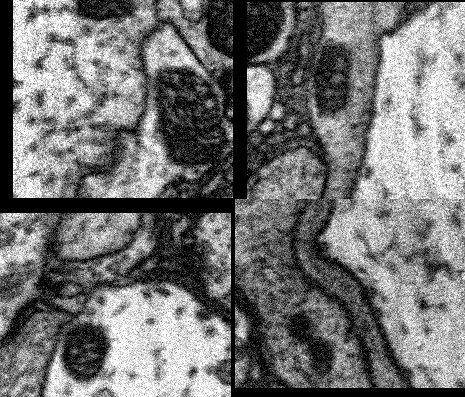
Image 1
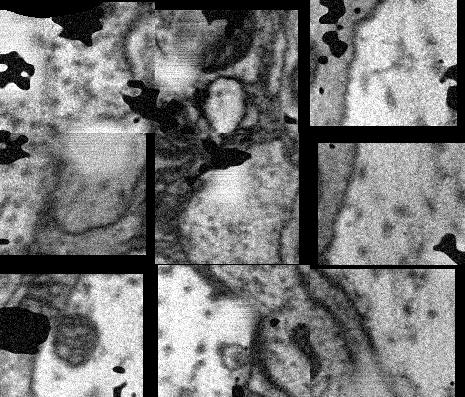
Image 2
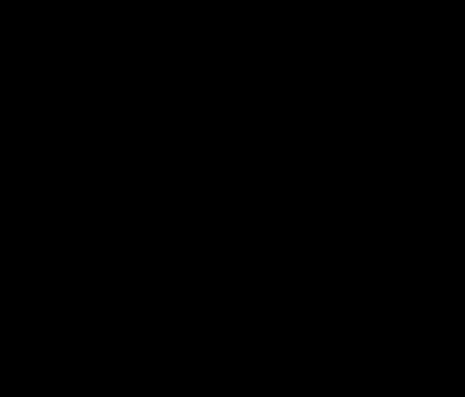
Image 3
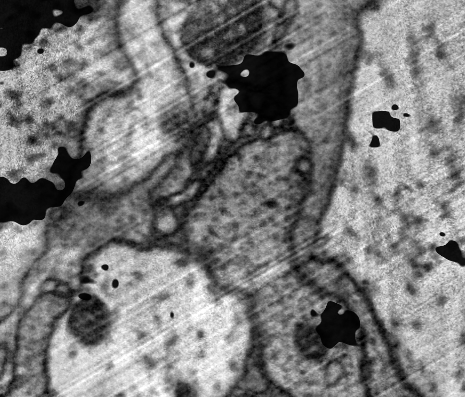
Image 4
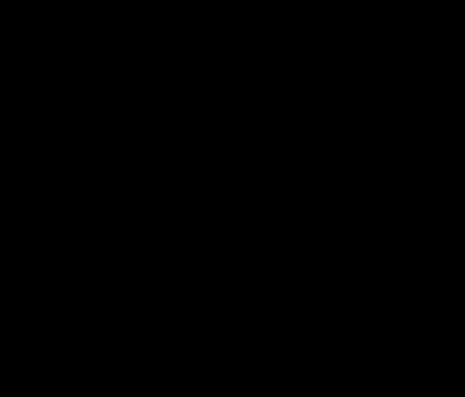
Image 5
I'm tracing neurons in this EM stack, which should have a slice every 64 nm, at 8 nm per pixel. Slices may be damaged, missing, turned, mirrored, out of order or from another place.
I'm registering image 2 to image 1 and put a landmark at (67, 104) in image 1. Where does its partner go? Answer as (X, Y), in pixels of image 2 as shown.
(53, 106)

